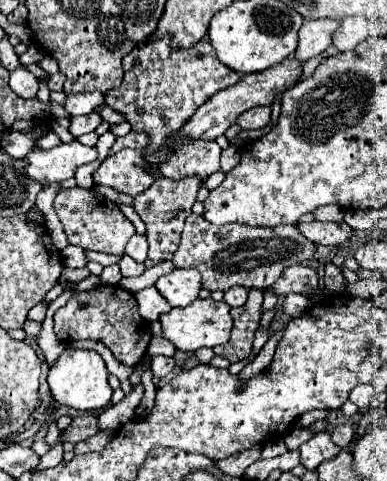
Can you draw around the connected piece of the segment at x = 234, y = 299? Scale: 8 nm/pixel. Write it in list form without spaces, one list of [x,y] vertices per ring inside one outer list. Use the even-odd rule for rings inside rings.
[[[230,287],[230,289],[224,293],[224,301],[226,301],[230,307],[240,307],[246,299],[248,299],[248,289],[246,289],[246,287]]]

